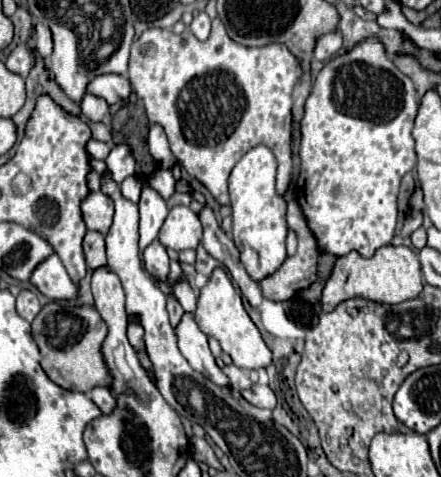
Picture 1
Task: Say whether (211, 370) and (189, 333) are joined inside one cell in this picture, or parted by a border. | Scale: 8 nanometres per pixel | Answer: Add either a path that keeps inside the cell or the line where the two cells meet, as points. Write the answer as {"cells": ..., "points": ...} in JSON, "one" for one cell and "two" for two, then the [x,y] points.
{"cells":"one","points":[[207,362]]}

